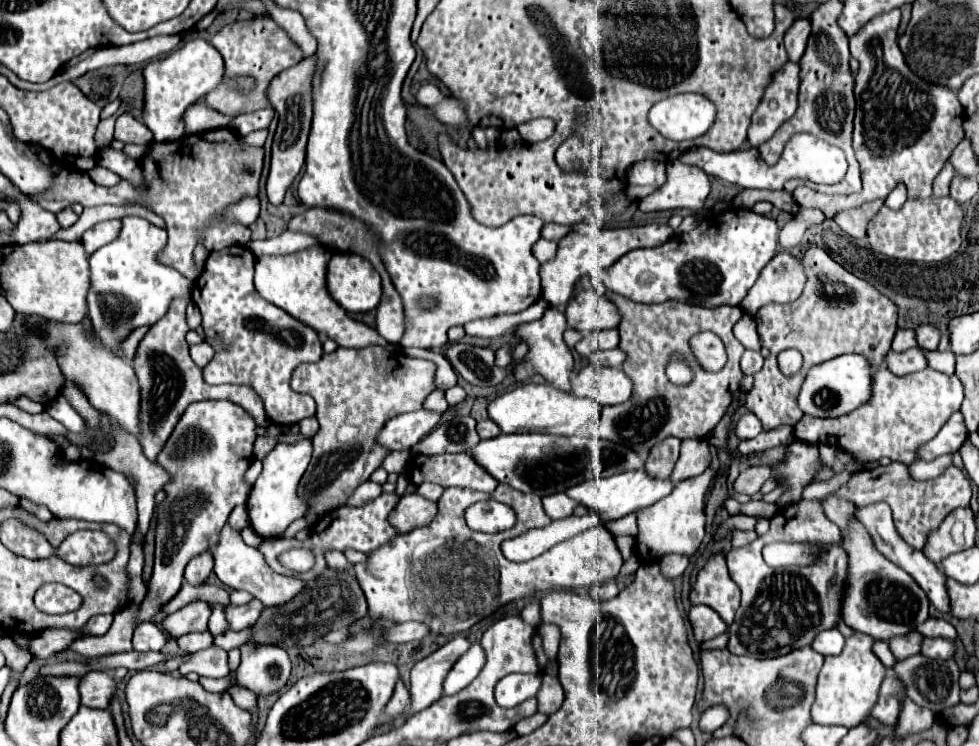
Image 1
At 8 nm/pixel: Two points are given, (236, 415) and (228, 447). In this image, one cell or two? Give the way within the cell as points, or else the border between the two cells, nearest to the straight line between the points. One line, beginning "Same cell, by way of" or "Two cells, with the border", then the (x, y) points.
Same cell, by way of (223, 434)

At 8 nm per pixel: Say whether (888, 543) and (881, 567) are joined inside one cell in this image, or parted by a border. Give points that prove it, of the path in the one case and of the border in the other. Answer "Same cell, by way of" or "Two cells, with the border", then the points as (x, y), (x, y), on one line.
Two cells, with the border (855, 519), (858, 519), (861, 525), (865, 526), (878, 552), (881, 552), (890, 562), (899, 566), (914, 578), (916, 584), (926, 593), (931, 605)

